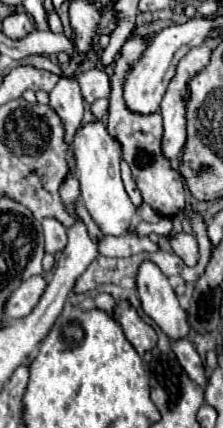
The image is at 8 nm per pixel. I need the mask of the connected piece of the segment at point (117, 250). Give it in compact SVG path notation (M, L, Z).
M134 230L126 232L124 236L106 236L98 242L98 252L102 256L114 256L114 258L120 258L120 256L132 256L134 252L156 252L158 246L154 242L150 242L150 238L146 236L140 236L140 238L134 238Z

